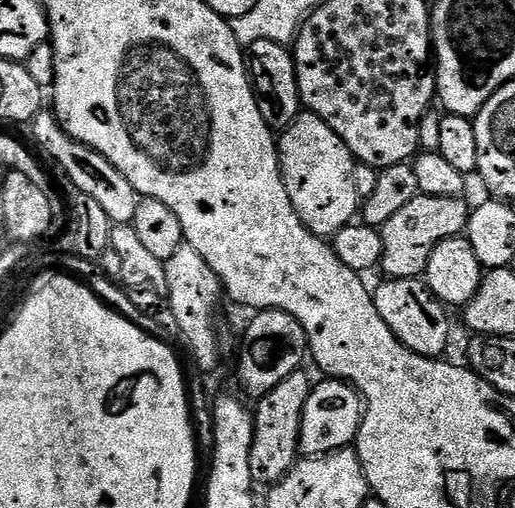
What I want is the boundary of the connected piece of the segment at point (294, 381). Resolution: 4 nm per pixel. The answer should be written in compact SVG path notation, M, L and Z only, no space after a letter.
M301 369L290 373L274 389L259 396L254 407L254 439L250 445L250 469L252 478L257 484L271 485L280 479L298 459L298 440L300 437L300 421L302 409L306 405L306 397L310 397L314 386L308 380L307 370Z

